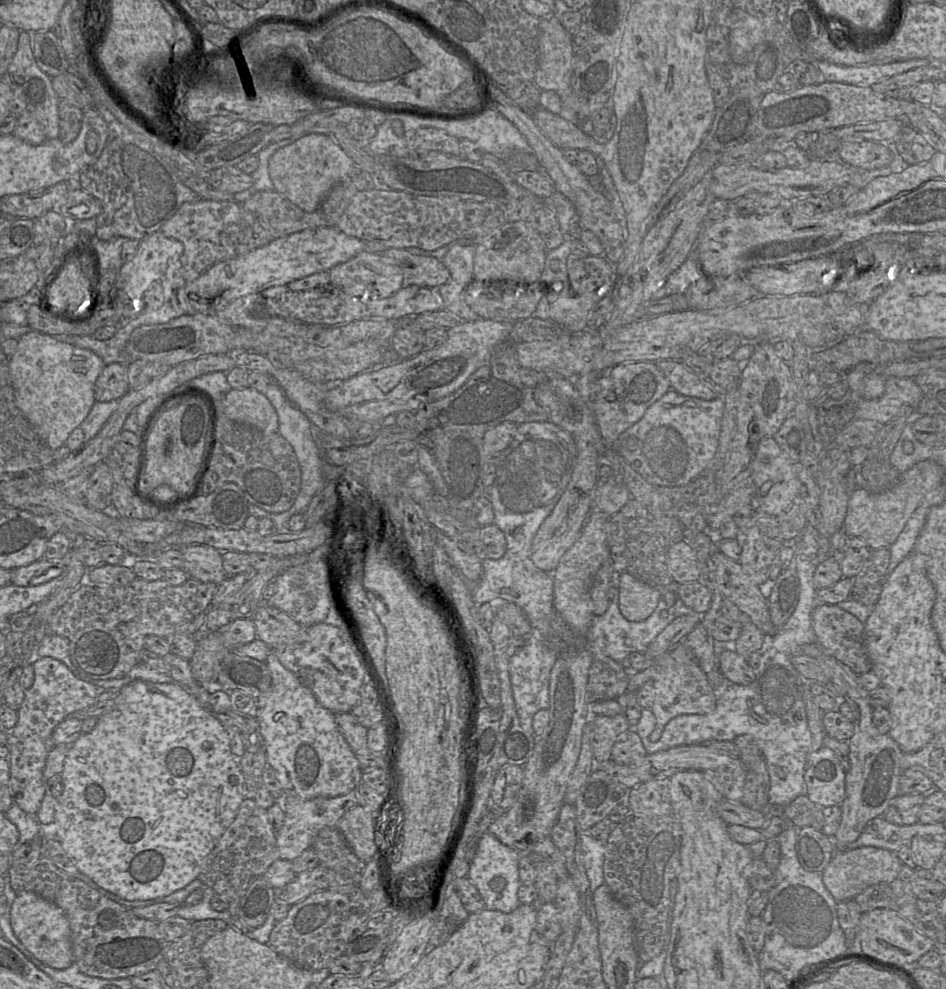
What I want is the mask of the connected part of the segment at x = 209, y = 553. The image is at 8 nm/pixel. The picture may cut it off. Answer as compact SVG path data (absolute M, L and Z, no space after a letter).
M202 544L187 545L182 548L184 557L184 570L189 577L201 583L222 583L227 574L223 569L222 553L217 549Z

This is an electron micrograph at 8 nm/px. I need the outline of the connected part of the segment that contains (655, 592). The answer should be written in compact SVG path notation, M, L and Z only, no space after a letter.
M626 572L616 575L616 584L619 591L619 610L628 621L646 620L655 611L662 598L662 592L656 587Z

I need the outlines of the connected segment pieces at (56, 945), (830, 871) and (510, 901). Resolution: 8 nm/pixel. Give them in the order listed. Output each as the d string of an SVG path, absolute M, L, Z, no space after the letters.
M20 892L11 906L10 922L15 936L43 964L54 969L66 969L73 963L69 921L56 904L34 892Z
M866 846L836 851L821 876L827 890L837 902L840 902L853 900L872 885L892 882L898 878L898 874L899 859L896 857L896 853Z
M485 832L480 837L467 878L479 891L487 910L511 913L521 904L517 897L518 888L522 885L518 868L520 857L520 852L503 844L493 834Z

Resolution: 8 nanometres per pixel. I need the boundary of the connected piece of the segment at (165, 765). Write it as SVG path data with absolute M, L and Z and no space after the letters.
M146 665L134 666L119 684L120 695L112 710L100 718L96 728L82 735L69 749L61 774L63 792L56 806L50 834L57 835L64 851L77 869L99 887L129 901L150 900L167 896L198 878L223 833L234 821L244 799L244 777L239 758L230 750L226 727L209 709L201 705L188 691L172 683L172 677Z

